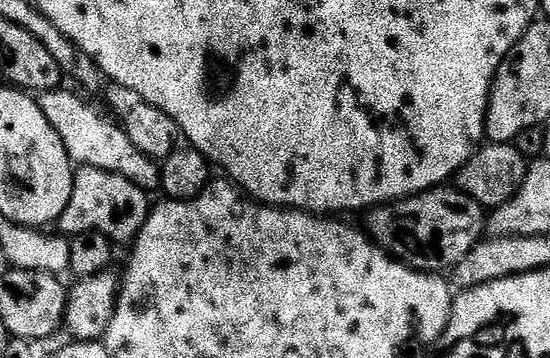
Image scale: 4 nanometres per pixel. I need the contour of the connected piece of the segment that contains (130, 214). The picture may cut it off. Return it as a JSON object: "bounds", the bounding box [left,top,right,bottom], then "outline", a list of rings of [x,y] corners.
{"bounds":[56,165,152,244],"outline":[[[79,165],[74,171],[72,196],[68,208],[58,217],[56,226],[66,236],[77,234],[103,234],[114,244],[119,242],[133,243],[146,217],[150,215],[152,202],[149,202],[147,191],[137,184],[128,181],[124,176],[108,172],[104,168]]]}

